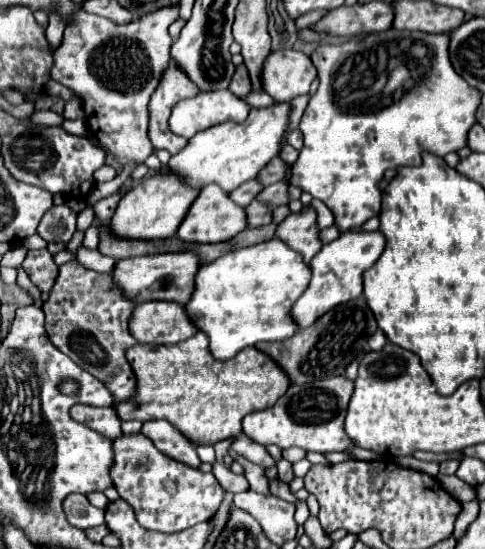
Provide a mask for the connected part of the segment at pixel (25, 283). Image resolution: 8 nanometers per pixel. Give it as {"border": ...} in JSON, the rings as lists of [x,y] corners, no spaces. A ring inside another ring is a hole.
{"border":[[[18,267],[17,271],[17,283],[23,289],[26,289],[32,298],[36,301],[40,298],[40,291],[36,288],[36,286],[31,282],[30,278],[28,277],[26,271],[22,269],[22,267]]]}

